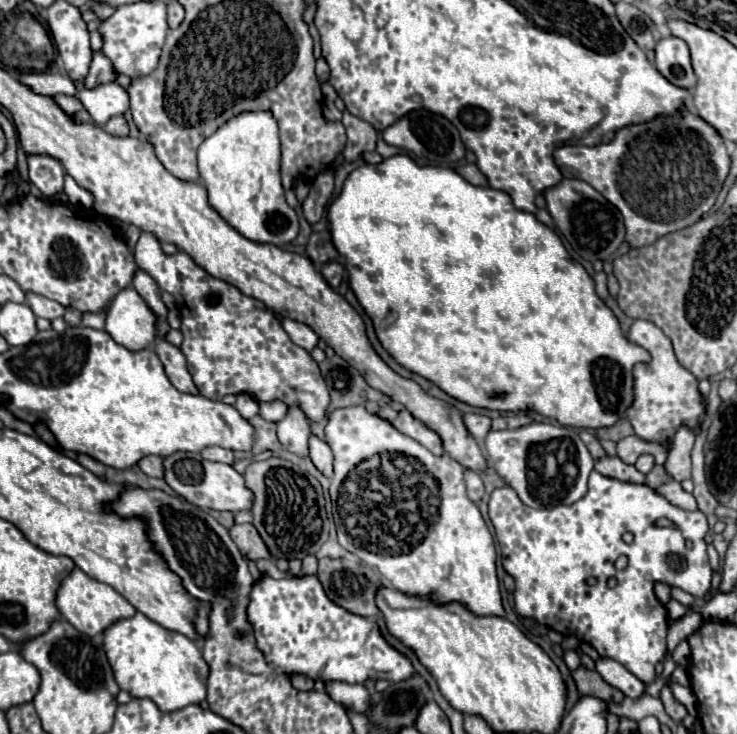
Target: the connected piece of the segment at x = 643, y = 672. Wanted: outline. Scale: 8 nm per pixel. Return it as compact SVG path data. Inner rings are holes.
M592 470L588 478L588 492L582 496L582 500L538 510L522 504L512 488L496 488L490 494L488 516L494 524L502 550L504 570L516 580L514 608L518 608L518 614L524 618L534 618L538 624L554 628L560 634L574 634L578 640L592 644L600 656L620 662L646 684L654 680L654 668L660 660L664 660L668 632L668 612L666 606L656 598L654 584L662 582L672 588L682 588L694 598L704 598L710 590L712 570L704 542L704 536L708 534L706 516L700 510L688 512L670 504L646 484L622 482ZM658 518L668 518L678 528L672 530L656 526ZM626 530L634 534L630 544L622 540ZM622 554L628 556L628 566L624 570L616 570L614 562ZM588 578L596 578L596 584L588 584ZM608 578L616 578L614 588L608 586Z

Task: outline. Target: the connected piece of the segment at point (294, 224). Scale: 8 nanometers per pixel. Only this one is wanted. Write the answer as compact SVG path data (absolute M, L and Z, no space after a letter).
M242 112L218 128L198 148L198 170L208 192L210 206L248 240L284 246L298 236L298 216L294 208L286 204L284 188L280 182L280 140L276 120L270 112Z

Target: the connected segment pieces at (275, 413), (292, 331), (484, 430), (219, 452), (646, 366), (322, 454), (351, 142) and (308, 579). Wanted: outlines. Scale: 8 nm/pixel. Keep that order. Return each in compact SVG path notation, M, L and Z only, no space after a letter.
M262 402L260 404L260 416L268 422L278 422L280 418L284 418L284 412L288 412L288 406L284 406L282 402Z
M284 318L282 326L288 332L288 336L292 338L292 342L298 344L300 348L312 352L318 346L318 336L310 326L306 326L302 322L296 322L296 320L290 320L290 318Z
M464 414L464 424L468 428L468 432L478 440L482 442L484 436L490 432L490 418L488 416L480 416L480 414Z
M208 446L202 452L202 458L210 460L210 462L224 462L224 464L232 464L234 462L234 452L220 448L220 446Z
M634 320L626 338L650 354L650 362L640 362L632 370L634 404L626 408L626 418L632 424L636 436L670 450L670 440L674 440L678 428L686 426L694 434L700 434L700 426L708 414L708 400L698 390L698 378L682 368L682 364L676 360L670 338L648 320Z
M310 436L310 460L314 462L314 466L326 474L326 476L332 476L332 460L334 460L334 454L330 450L330 446L318 438L318 436Z
M344 112L344 128L346 128L346 148L344 148L344 158L356 160L362 152L372 152L376 150L376 140L378 140L378 130L372 124L366 124L364 120L352 116L350 112Z
M262 574L250 590L248 620L270 668L286 676L302 674L320 682L362 684L366 680L400 682L414 672L412 662L386 642L378 622L354 616L326 596L318 574L280 580Z

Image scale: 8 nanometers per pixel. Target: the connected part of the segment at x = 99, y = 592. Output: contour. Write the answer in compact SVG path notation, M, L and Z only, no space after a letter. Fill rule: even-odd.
M74 568L74 572L62 582L56 596L56 606L62 612L64 620L68 620L76 630L80 630L86 636L102 634L106 628L110 628L110 624L116 624L118 620L126 620L136 614L136 608L124 596L120 596L108 584L102 584L86 576L80 568Z

